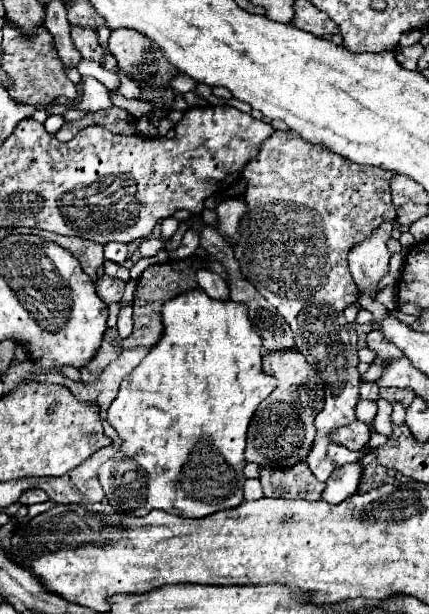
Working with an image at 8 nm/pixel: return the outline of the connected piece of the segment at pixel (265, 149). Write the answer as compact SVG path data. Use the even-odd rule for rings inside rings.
M275 131L259 151L259 157L245 165L243 177L247 181L245 201L249 211L241 221L241 241L235 247L235 257L241 263L241 271L245 277L257 287L257 291L287 319L291 331L295 335L297 349L305 355L305 359L317 367L317 375L321 375L325 383L325 405L315 417L317 437L307 457L307 465L311 473L319 481L327 481L331 471L343 467L345 463L354 463L361 459L361 453L349 451L329 439L329 431L339 425L349 425L356 417L369 428L377 414L377 403L359 399L359 359L357 359L357 333L345 321L343 309L357 301L357 287L353 287L353 279L349 275L347 253L353 245L357 245L369 231L383 221L395 219L395 207L391 203L389 181L395 173L385 171L381 167L371 165L355 165L353 161L337 155L333 151L325 151L325 147L317 147L295 135L295 131Z

